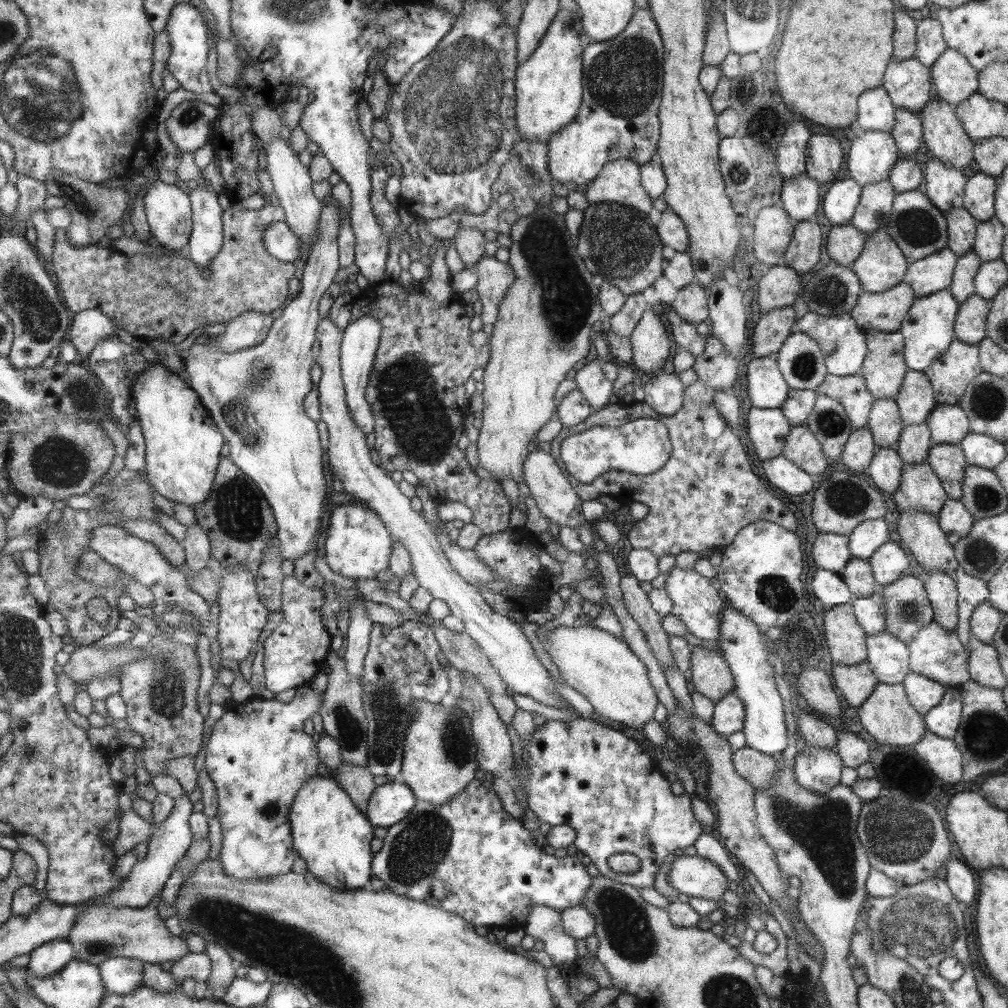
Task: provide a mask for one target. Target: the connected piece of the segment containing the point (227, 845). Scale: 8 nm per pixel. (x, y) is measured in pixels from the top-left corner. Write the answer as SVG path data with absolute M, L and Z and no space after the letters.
M310 688L305 694L296 694L293 700L288 703L284 703L284 700L277 700L275 698L264 699L259 697L256 697L247 704L234 704L230 702L224 707L224 715L213 725L212 733L210 734L206 747L205 767L212 782L214 782L216 786L218 794L216 814L222 828L222 844L219 857L227 875L240 879L254 877L270 878L271 876L286 874L292 870L292 866L294 866L294 862L296 862L296 858L299 856L296 848L294 848L294 837L291 833L290 814L292 803L295 802L295 796L308 779L311 779L313 776L324 776L320 774L320 764L322 764L320 752L318 752L318 742L320 742L320 739L317 739L316 735L313 736L312 732L308 732L308 719L311 719L314 714L322 709L323 698L321 696L323 696L322 691Z

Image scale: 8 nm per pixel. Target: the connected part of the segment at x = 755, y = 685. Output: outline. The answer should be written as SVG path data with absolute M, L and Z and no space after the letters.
M728 601L724 604L721 612L720 634L718 646L723 650L723 657L727 660L731 673L735 677L734 693L738 695L738 698L742 699L746 709L743 728L746 744L765 755L781 754L782 750L786 748L790 737L786 732L786 724L784 724L784 706L782 706L782 698L778 694L776 680L774 680L774 668L768 664L768 650L766 650L764 634L760 636L758 625L740 609L728 604Z

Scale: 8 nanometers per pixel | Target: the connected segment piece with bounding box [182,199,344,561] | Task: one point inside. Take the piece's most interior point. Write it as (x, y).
(257, 396)

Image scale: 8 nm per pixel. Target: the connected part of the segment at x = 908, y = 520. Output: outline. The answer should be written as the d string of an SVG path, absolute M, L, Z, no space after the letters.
M900 513L898 536L903 547L912 552L913 558L924 569L924 573L938 569L948 575L959 568L955 547L939 524L938 514Z

